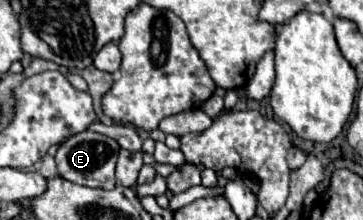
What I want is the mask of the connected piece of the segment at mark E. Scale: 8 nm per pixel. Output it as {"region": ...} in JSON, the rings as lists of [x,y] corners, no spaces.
{"region":[[[91,130],[79,132],[73,138],[65,140],[61,144],[61,148],[57,150],[57,154],[55,154],[57,174],[61,178],[71,180],[71,182],[81,184],[81,186],[113,190],[115,188],[115,164],[119,158],[119,150],[121,150],[121,146],[117,144],[117,140],[113,140],[105,134],[97,134]]]}

